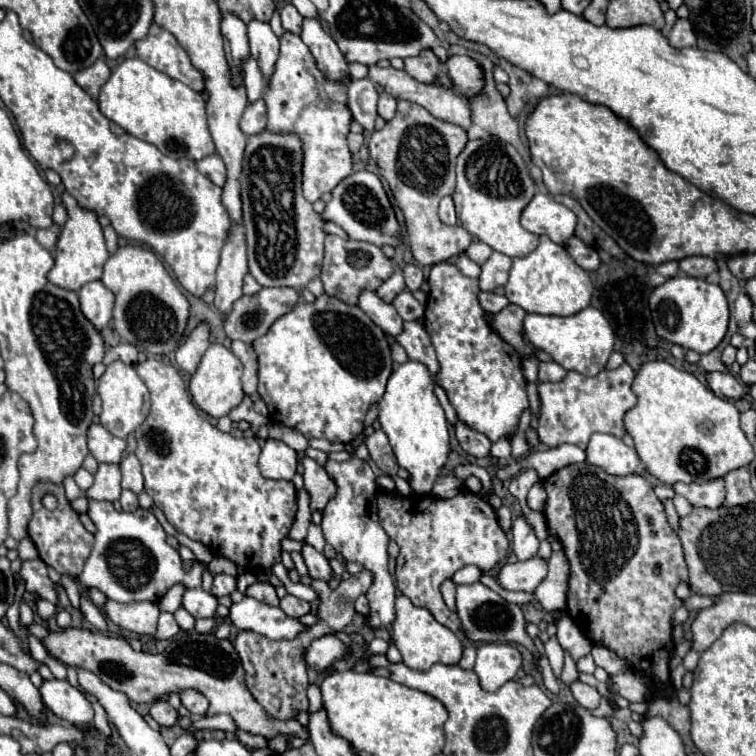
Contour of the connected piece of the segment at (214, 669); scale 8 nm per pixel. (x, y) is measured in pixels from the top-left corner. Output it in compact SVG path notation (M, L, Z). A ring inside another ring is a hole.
M63 629L49 633L43 639L43 645L51 655L55 655L61 663L71 667L83 667L95 673L105 685L115 691L127 695L131 703L153 703L169 693L181 693L185 689L195 689L205 695L211 703L205 716L217 713L229 713L237 727L251 735L261 735L271 741L277 735L301 737L307 739L307 727L303 727L297 719L279 721L267 715L267 711L251 697L247 685L243 685L243 665L237 659L235 647L229 639L217 639L215 633L195 633L171 639L167 649L157 655L145 655L143 651L133 651L131 645L121 637L111 637L103 633L93 633L89 629Z

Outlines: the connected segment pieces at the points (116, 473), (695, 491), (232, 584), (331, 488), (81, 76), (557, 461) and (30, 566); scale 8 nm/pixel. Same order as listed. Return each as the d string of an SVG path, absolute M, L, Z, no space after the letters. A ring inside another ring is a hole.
M101 463L99 471L95 473L93 487L85 493L91 499L97 501L117 501L121 495L121 471L119 465L107 465Z
M719 477L715 481L705 481L705 483L675 483L673 485L675 493L683 495L689 499L693 507L709 507L717 509L725 501L725 481Z
M215 575L215 581L213 581L213 595L221 597L221 595L231 595L233 591L237 589L237 579L231 577L231 575Z
M299 457L299 463L305 467L303 479L305 479L305 489L311 497L311 501L309 501L311 511L313 513L323 511L329 497L335 495L335 483L317 461L313 461L309 457Z
M103 59L95 61L91 67L81 69L73 75L73 79L77 81L77 85L89 93L93 99L99 95L99 89L103 87L103 83L107 81L107 77L111 77L111 69L107 67L107 63Z
M559 445L547 451L535 451L529 453L527 457L521 459L523 469L535 469L541 479L547 479L551 473L573 465L573 463L583 463L585 461L585 451L579 449L577 445Z
M41 559L23 561L19 575L25 583L25 591L37 595L37 599L47 599L57 605L57 583L49 579L47 565Z

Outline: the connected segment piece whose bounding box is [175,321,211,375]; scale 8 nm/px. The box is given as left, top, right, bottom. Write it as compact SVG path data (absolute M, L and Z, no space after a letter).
M201 321L191 333L189 337L185 339L185 343L177 349L175 353L175 359L177 359L177 365L187 371L189 375L195 373L195 369L199 367L199 361L203 357L203 353L207 351L209 347L209 325L205 321Z

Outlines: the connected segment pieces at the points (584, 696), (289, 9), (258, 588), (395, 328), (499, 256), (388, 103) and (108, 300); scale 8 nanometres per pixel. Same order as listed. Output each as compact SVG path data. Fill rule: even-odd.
M581 681L571 683L571 693L579 701L579 705L583 705L589 711L595 709L599 705L599 701L601 701L601 695L597 693L597 689L593 689L593 687L589 687L589 685L581 683Z
M287 3L283 9L281 9L281 21L283 21L283 29L285 31L291 31L295 35L301 33L301 21L303 17L299 15L299 11L295 9L293 3Z
M253 583L247 587L245 595L253 597L261 603L267 603L267 605L279 605L279 597L277 597L275 587L271 583Z
M363 289L359 293L357 307L361 307L371 317L371 321L375 321L375 325L379 325L387 335L395 337L401 333L403 319L397 315L395 307L391 303L385 303L383 299L379 299L375 291Z
M493 253L489 257L489 261L481 267L481 275L479 275L479 287L483 291L493 291L495 287L503 285L507 281L507 271L503 271L503 261L507 265L507 261L511 261L507 255L503 253Z
M381 93L379 95L379 115L389 121L391 117L395 117L395 111L397 111L397 99L387 95L387 93Z
M91 281L83 285L77 291L79 303L81 303L81 313L95 325L95 329L103 331L111 323L111 311L113 311L113 293L101 283L101 281Z

